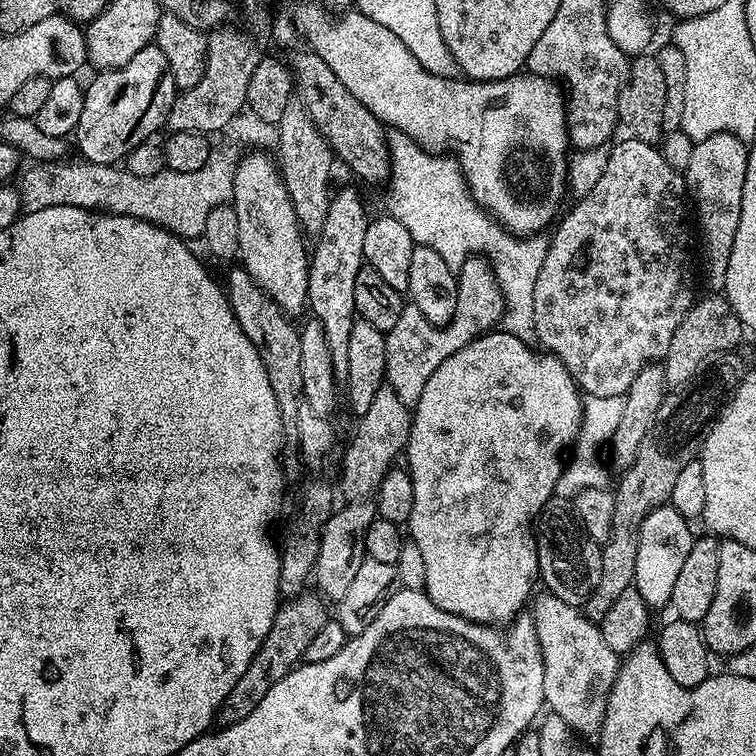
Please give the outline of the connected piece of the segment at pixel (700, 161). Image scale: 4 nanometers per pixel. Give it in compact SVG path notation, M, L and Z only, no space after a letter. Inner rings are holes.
M719 132L718 134L710 134L710 138L702 138L694 143L694 154L690 154L690 166L686 169L686 188L692 196L696 199L696 204L700 207L700 232L708 239L708 274L710 277L716 279L723 275L725 267L730 262L730 250L734 250L734 234L738 234L738 222L742 214L742 186L746 182L746 162L748 161L748 144L745 141L739 140L734 134L729 132Z

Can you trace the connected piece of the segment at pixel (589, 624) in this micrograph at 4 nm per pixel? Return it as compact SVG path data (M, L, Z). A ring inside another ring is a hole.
M552 592L541 593L531 601L530 615L542 650L544 703L581 737L595 737L604 721L608 695L620 672L621 657L606 646L597 621L589 620L577 605L562 602Z

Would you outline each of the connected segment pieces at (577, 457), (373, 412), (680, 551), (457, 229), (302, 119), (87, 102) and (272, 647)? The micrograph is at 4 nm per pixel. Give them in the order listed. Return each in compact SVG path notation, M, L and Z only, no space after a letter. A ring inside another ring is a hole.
M604 395L589 396L583 399L584 419L580 424L580 434L572 444L572 451L569 453L565 468L558 478L555 487L556 496L559 499L570 500L582 490L600 489L609 485L608 472L605 457L602 458L602 450L611 443L614 431L618 430L618 425L622 422L622 417L626 412L627 395Z
M383 395L374 398L364 416L359 417L360 425L356 428L356 437L348 444L348 449L344 452L344 469L340 472L340 492L348 502L357 500L368 500L380 487L382 478L388 473L389 468L397 463L396 455L403 453L408 446L410 438L410 426L412 425L412 412L407 405L401 403L397 396L389 395L388 400L384 400Z
M671 506L656 508L642 522L640 541L638 542L638 562L634 566L636 579L634 586L638 594L647 602L649 609L656 610L669 603L672 599L674 582L678 573L682 571L682 565L690 554L690 546L694 539L694 532L691 532L689 521L685 520L678 510Z
M389 131L387 138L388 155L392 157L392 189L388 192L387 211L394 218L398 218L398 222L402 222L406 230L410 230L413 245L438 250L438 254L442 254L442 258L446 258L446 262L454 270L459 269L469 256L483 254L492 265L495 279L500 281L500 289L504 292L506 311L502 321L503 331L513 332L518 338L529 342L535 341L534 282L538 282L538 270L542 270L542 262L546 262L549 237L544 234L528 234L517 238L511 231L502 230L501 225L472 197L472 191L464 180L464 173L451 155L426 152L404 132Z
M296 98L286 106L286 114L282 114L274 132L276 132L274 156L278 161L280 175L284 177L286 190L290 194L296 221L309 237L316 238L326 226L326 214L332 201L330 191L328 192L328 183L332 180L332 164L334 165L332 147L328 145L318 126L314 126L303 104Z
M155 43L146 45L126 66L106 68L95 73L89 84L84 88L84 101L82 102L82 118L78 118L78 126L74 133L76 148L81 152L83 159L89 164L115 164L119 165L125 156L134 150L134 146L151 141L152 136L159 128L163 129L168 123L168 115L172 104L178 95L174 78L170 74L170 66L166 66L166 54L156 47Z
M305 590L281 603L280 610L274 618L274 626L270 626L270 634L266 634L258 654L254 654L250 666L246 666L246 674L238 678L234 690L230 690L230 694L224 699L224 705L218 713L219 723L225 725L242 722L242 718L249 716L254 706L258 706L258 702L266 698L270 686L286 678L286 674L290 674L293 668L303 661L306 646L310 646L310 641L318 635L318 630L322 630L322 626L326 626L329 618L329 605L323 596L312 590Z

